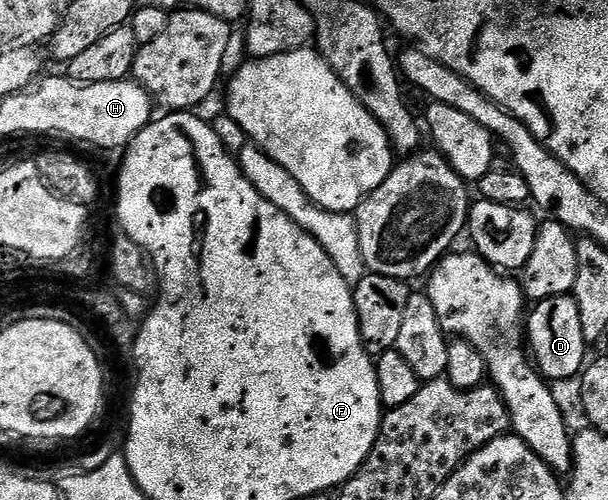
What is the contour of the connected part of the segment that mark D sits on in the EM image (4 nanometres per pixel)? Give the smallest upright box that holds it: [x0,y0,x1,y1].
[524,294,588,384]

